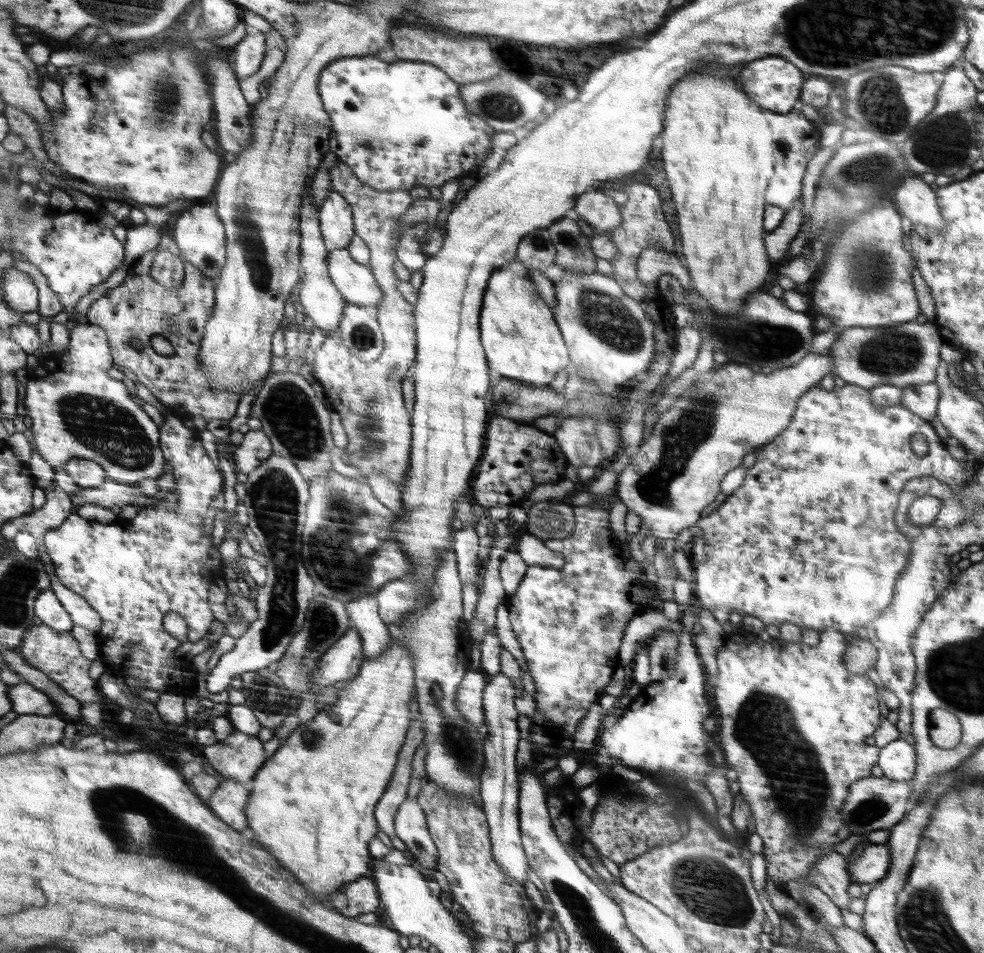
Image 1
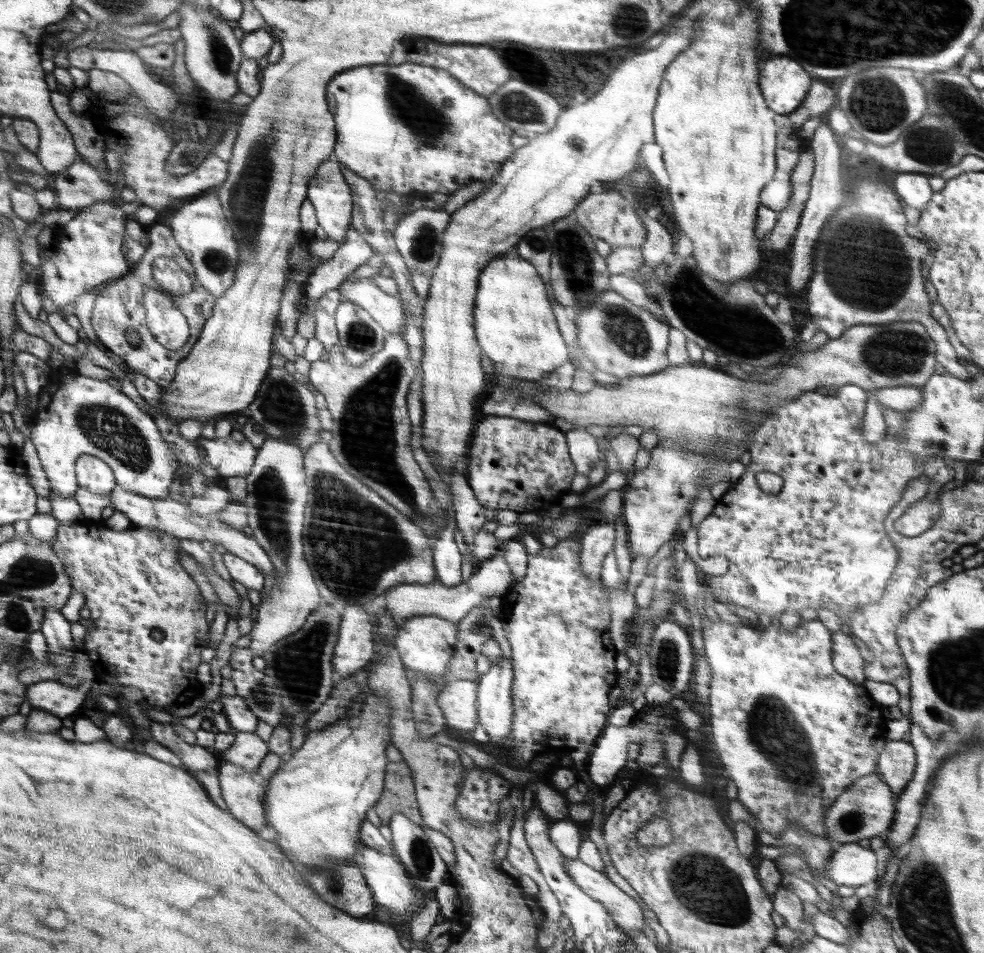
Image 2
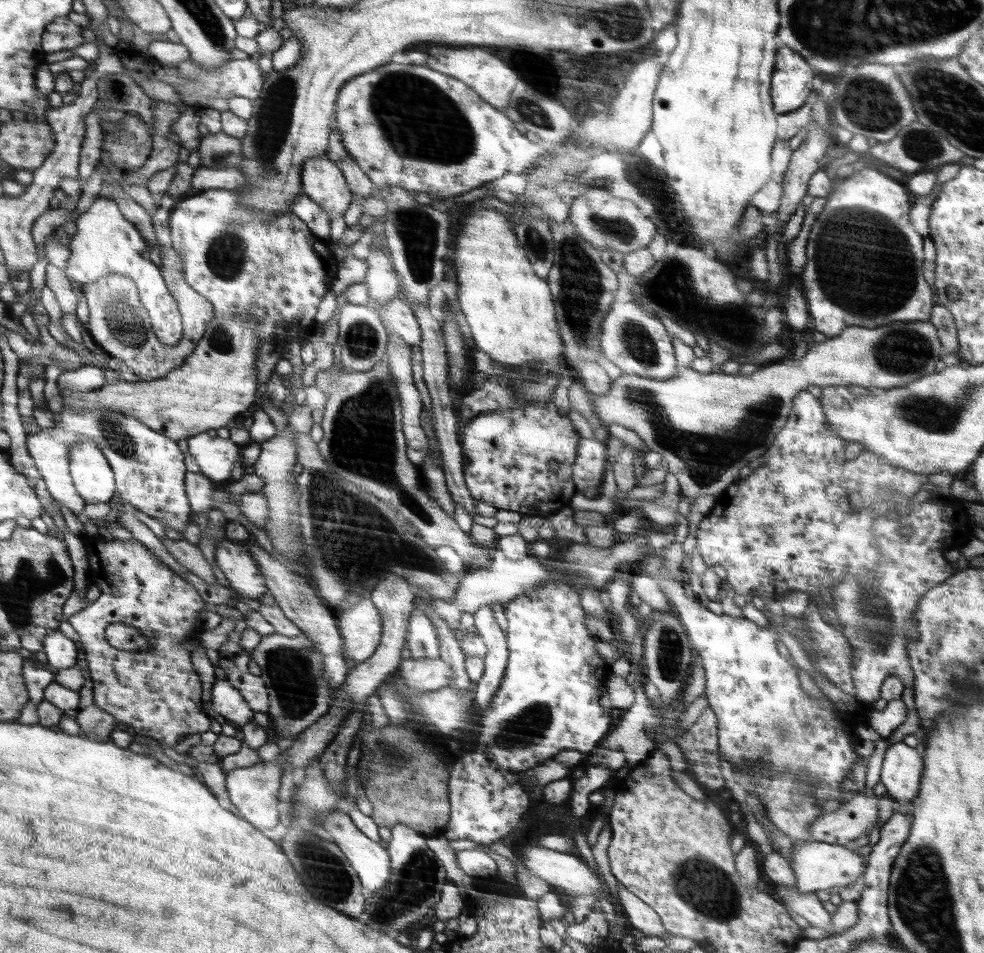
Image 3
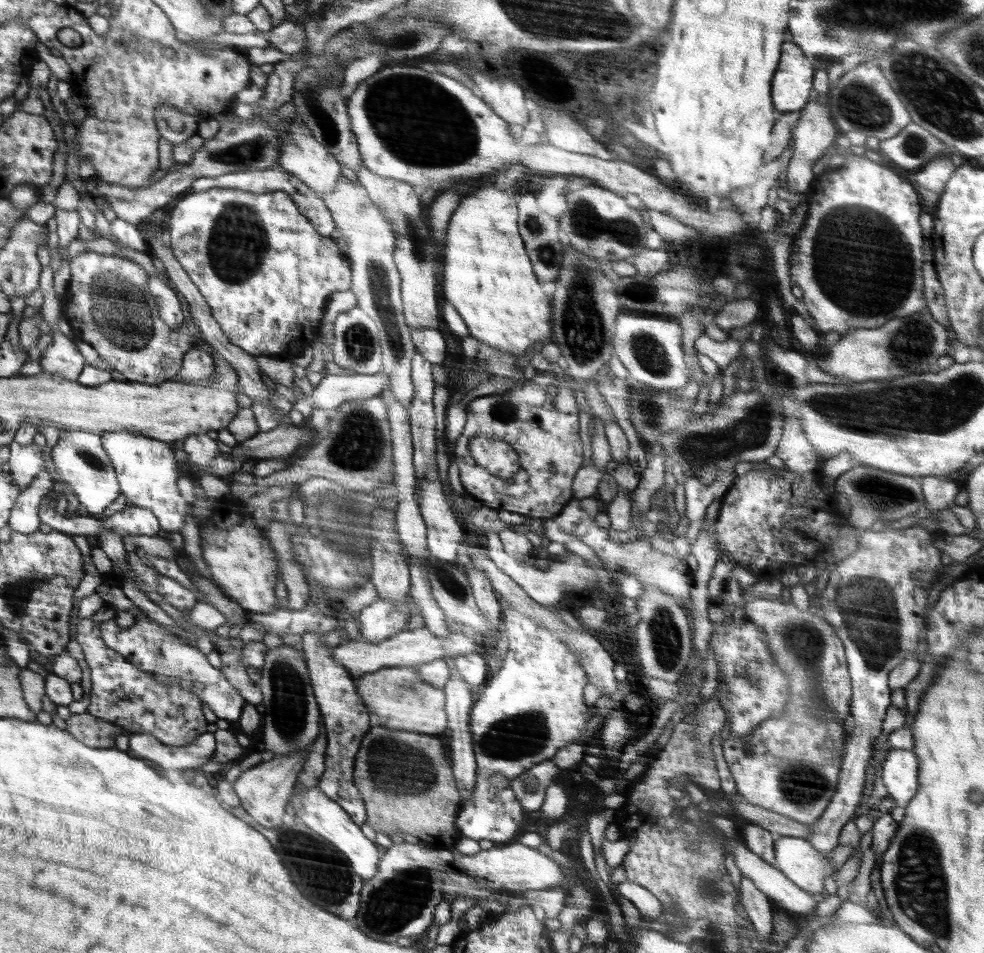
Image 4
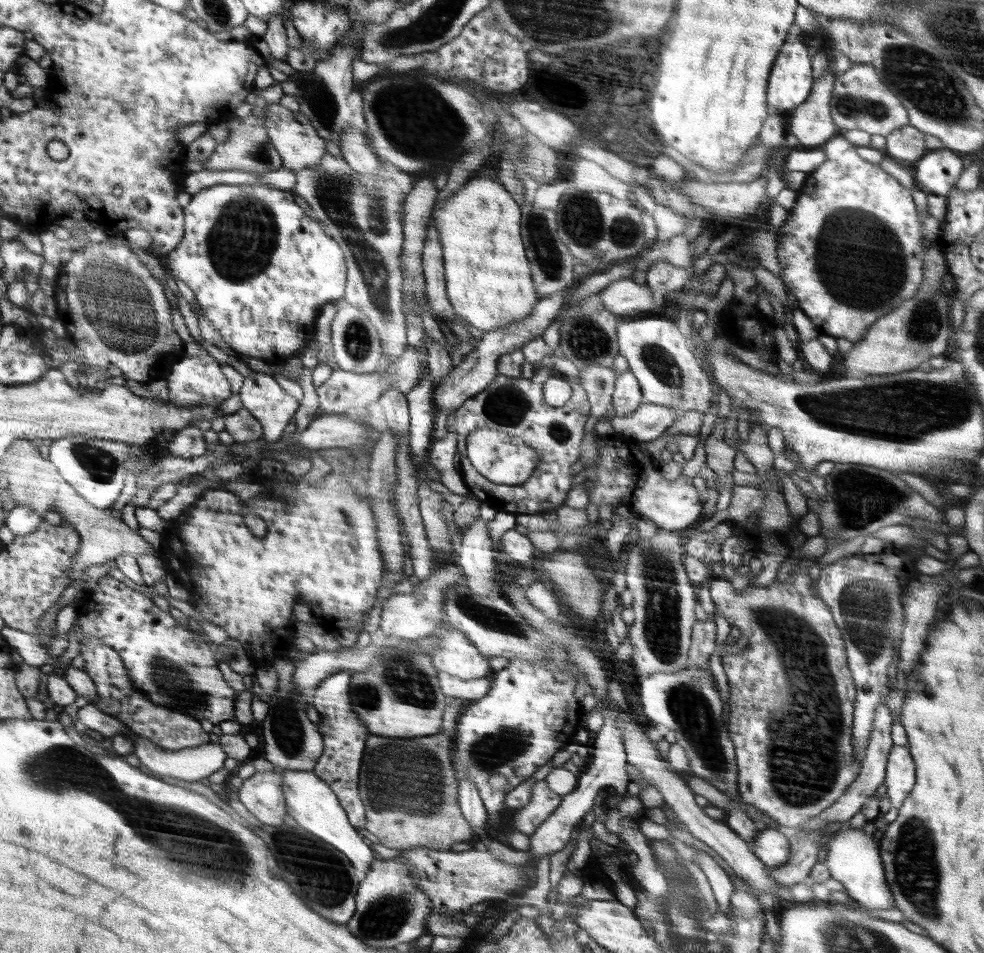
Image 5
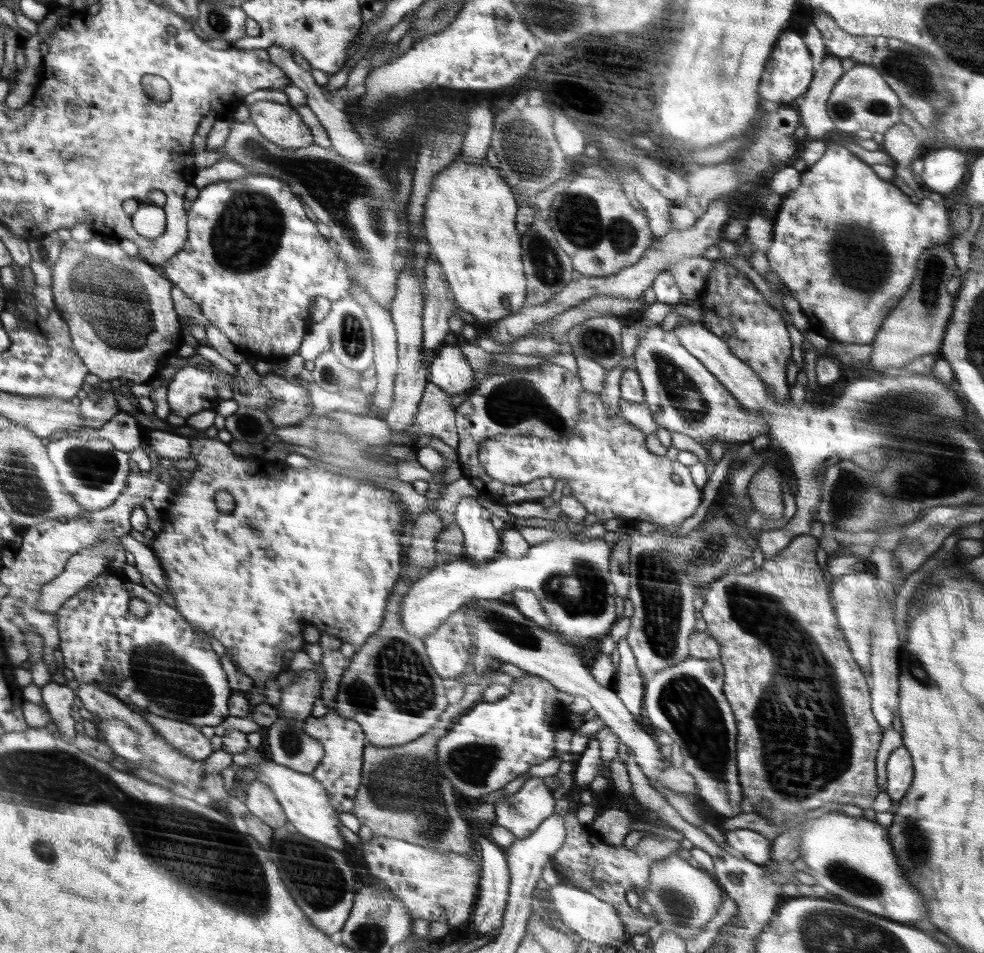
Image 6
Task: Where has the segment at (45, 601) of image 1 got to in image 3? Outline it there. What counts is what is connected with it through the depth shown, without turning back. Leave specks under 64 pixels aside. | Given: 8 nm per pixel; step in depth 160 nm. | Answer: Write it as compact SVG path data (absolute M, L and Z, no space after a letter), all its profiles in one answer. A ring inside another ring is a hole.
M48 632L40 652L44 661L54 668L70 668L77 664L77 645L61 632Z

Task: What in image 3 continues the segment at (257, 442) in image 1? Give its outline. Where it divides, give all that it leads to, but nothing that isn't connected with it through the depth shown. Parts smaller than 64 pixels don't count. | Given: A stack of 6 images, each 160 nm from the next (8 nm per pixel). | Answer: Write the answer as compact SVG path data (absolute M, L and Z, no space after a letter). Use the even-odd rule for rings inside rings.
M204 432L187 441L189 454L200 466L199 472L215 482L226 480L240 460L240 448L229 439L212 438Z

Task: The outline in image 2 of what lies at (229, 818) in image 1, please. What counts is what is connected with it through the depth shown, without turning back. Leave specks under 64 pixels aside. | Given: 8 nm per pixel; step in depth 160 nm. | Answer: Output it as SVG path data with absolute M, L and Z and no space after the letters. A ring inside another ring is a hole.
M221 762L219 784L223 799L228 805L228 812L248 828L260 830L266 826L265 794L266 787L252 779L252 773L228 762Z

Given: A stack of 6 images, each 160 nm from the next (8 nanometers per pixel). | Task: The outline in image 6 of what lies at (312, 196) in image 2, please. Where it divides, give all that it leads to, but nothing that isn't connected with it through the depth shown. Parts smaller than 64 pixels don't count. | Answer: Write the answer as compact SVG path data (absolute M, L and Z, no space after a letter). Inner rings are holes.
M261 100L248 107L249 120L270 142L287 149L313 143L310 127L302 122L296 108L289 104Z

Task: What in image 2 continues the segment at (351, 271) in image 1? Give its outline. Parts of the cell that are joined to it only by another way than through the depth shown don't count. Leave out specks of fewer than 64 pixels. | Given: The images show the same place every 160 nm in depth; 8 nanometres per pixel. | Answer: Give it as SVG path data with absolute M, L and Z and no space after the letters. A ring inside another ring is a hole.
M351 276L337 289L342 299L359 304L387 333L405 332L401 299L380 290L370 277L352 281Z

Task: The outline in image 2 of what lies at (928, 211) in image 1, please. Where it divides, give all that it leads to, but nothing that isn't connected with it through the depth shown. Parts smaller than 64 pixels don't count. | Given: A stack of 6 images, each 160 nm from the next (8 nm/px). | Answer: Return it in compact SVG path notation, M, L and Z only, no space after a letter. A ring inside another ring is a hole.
M910 172L898 174L893 189L904 205L917 208L921 212L928 206L934 193L928 183L928 176L910 174Z

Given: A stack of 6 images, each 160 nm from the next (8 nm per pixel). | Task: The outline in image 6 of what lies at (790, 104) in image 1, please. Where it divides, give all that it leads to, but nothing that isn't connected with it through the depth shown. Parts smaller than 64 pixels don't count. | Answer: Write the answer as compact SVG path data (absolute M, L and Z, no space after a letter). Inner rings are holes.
M787 29L779 36L776 46L764 64L764 72L758 83L759 95L765 104L791 104L808 90L809 84L814 78L814 65L810 51L804 44L801 33L797 30Z

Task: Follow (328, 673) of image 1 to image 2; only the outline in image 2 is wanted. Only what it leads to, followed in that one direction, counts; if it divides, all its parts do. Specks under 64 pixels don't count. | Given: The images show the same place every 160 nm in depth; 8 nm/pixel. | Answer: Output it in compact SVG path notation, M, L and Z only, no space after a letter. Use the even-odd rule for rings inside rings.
M349 606L344 609L332 656L334 672L347 677L366 668L374 658L375 637L368 607Z

